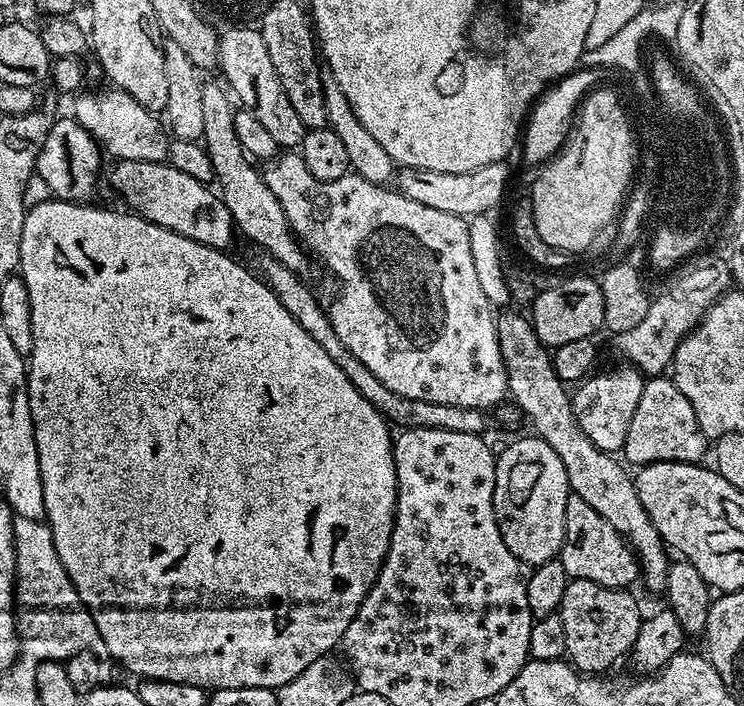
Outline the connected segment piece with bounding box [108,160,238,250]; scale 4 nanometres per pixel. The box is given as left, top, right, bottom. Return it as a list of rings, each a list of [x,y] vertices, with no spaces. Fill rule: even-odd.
[[[116,160],[113,165],[108,180],[136,215],[166,230],[174,230],[174,234],[182,234],[182,238],[202,242],[202,246],[231,249],[232,239],[238,236],[237,226],[224,199],[209,185],[198,182],[198,178],[190,178],[190,174],[182,174],[182,170],[163,160]]]

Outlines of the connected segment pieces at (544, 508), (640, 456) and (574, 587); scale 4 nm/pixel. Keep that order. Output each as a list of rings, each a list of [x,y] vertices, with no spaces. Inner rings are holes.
[[[535,434],[516,440],[496,462],[494,510],[502,542],[523,564],[535,566],[557,559],[564,544],[566,502],[570,495],[566,466],[550,450],[545,440]]]
[[[664,374],[645,379],[642,398],[638,398],[638,410],[634,410],[630,430],[626,430],[623,459],[629,465],[636,464],[635,466],[654,462],[699,464],[709,449],[709,437],[704,436],[702,426],[698,426],[694,406],[690,406],[686,394],[678,390],[676,383]]]
[[[569,579],[566,594],[562,594],[558,614],[562,618],[562,626],[566,629],[566,656],[573,668],[581,674],[604,674],[620,659],[627,657],[638,638],[641,615],[639,599],[632,597],[631,591],[622,588],[598,586],[598,582]]]

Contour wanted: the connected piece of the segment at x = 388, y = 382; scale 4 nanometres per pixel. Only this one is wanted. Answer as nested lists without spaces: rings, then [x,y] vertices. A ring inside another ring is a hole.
[[[288,150],[277,155],[276,159],[263,169],[262,175],[270,190],[274,190],[274,198],[282,202],[282,210],[286,210],[286,216],[292,231],[296,233],[296,239],[315,259],[317,256],[336,275],[336,280],[340,283],[340,297],[332,305],[328,304],[326,308],[335,333],[350,353],[354,354],[355,358],[358,358],[362,365],[382,382],[383,386],[388,387],[394,394],[408,399],[424,399],[426,402],[483,410],[495,409],[509,395],[508,375],[502,362],[502,350],[498,346],[497,313],[486,298],[486,294],[482,294],[478,273],[474,271],[474,258],[470,255],[468,220],[465,217],[446,214],[446,210],[438,210],[434,206],[422,206],[422,202],[414,202],[391,187],[375,184],[355,174],[334,178],[334,182],[322,182],[314,178],[310,170],[306,170],[306,162],[296,150]]]

